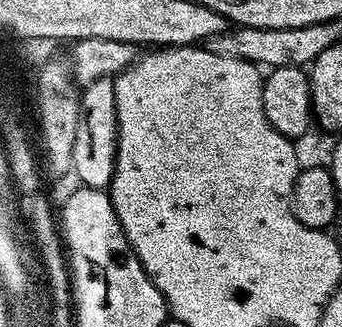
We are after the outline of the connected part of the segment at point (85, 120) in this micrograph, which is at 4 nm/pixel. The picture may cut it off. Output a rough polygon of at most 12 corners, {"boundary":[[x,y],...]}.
{"boundary":[[115,80],[79,96],[73,175],[107,189],[115,173]]}

